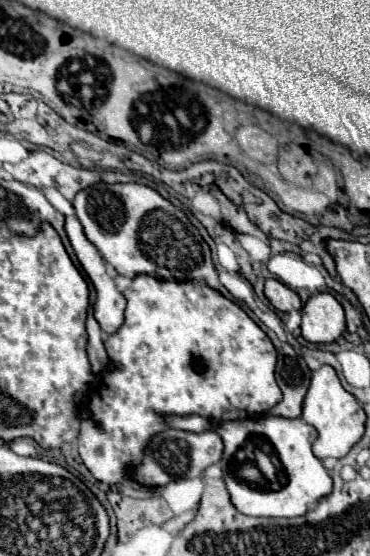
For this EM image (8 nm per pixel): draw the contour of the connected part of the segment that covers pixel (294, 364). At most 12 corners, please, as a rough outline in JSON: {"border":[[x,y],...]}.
{"border":[[289,344],[275,380],[283,400],[267,416],[301,418],[311,370]]}

